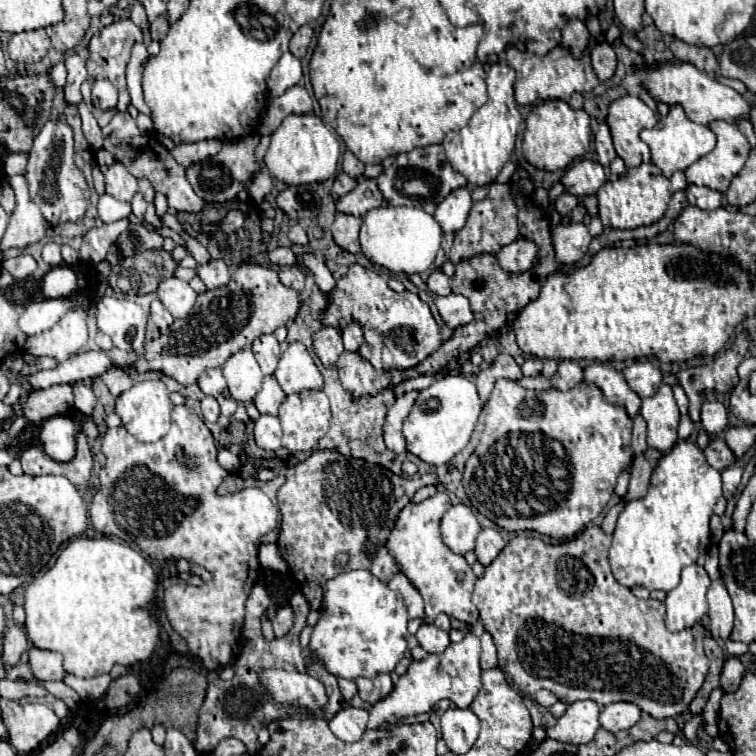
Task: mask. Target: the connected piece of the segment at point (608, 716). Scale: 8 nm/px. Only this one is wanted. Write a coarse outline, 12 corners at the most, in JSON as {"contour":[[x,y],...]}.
{"contour":[[611,703],[599,713],[603,729],[617,733],[633,727],[641,709]]}

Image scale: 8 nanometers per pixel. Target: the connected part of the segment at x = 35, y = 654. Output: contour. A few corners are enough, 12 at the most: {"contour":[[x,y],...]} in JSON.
{"contour":[[31,647],[37,681],[63,681],[61,653]]}

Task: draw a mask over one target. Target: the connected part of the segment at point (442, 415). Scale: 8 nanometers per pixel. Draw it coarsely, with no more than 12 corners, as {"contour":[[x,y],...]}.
{"contour":[[445,375],[403,421],[409,453],[449,463],[481,411],[473,379]]}

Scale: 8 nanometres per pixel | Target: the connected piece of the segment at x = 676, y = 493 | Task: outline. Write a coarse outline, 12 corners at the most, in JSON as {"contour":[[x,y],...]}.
{"contour":[[677,441],[609,551],[625,587],[669,591],[711,543],[721,475]]}

